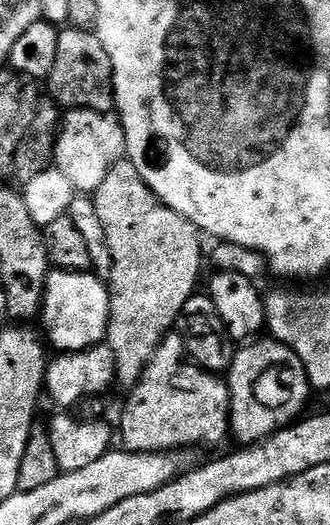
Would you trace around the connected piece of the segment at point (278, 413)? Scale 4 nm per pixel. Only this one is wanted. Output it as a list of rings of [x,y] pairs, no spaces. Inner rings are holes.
[[[271,337],[264,338],[241,346],[226,373],[230,389],[230,435],[240,445],[259,443],[297,422],[305,414],[308,394],[314,391],[298,353]]]

